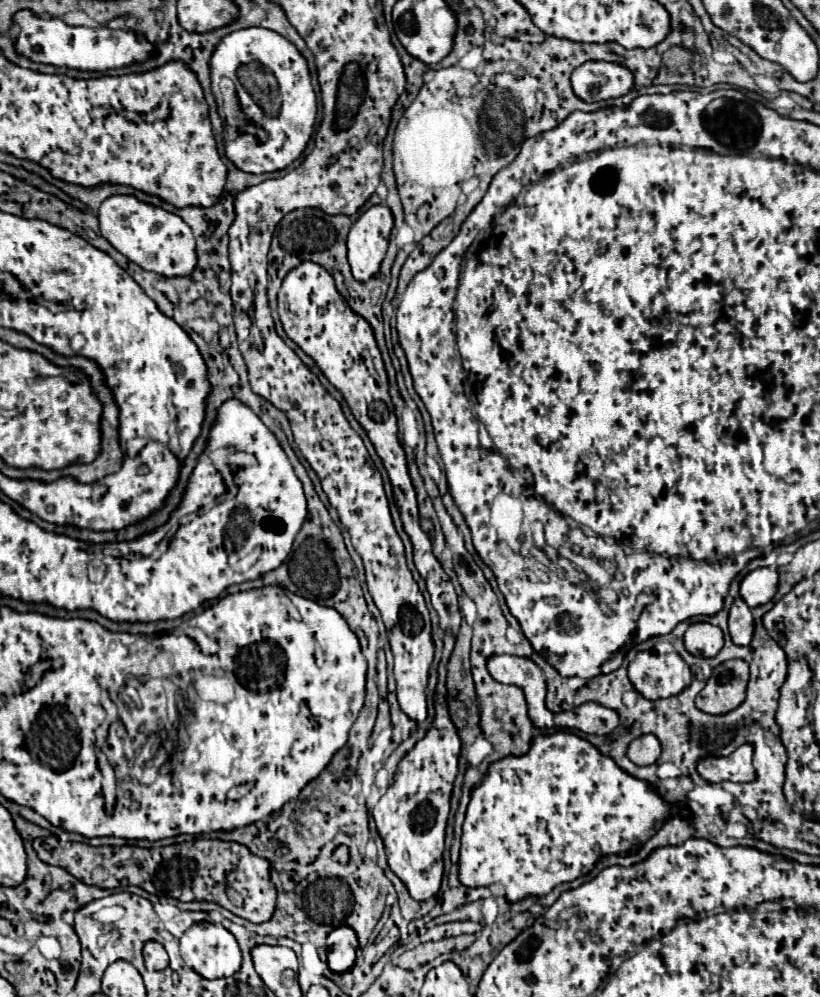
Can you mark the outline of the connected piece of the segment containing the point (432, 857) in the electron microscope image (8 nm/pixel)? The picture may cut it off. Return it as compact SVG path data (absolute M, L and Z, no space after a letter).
M442 656L438 668L436 684L436 702L434 702L434 722L432 728L420 738L414 748L398 762L394 784L386 790L380 802L374 806L372 816L378 828L380 838L384 840L386 858L390 870L404 882L410 896L418 902L432 898L440 890L444 864L444 828L450 812L450 794L452 784L458 774L458 754L460 738L450 720L446 706L446 662Z

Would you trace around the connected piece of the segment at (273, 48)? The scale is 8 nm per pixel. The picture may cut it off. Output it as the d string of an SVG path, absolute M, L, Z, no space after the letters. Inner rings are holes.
M266 28L236 30L236 32L224 36L224 40L220 40L220 44L216 46L216 52L212 54L212 64L210 64L210 76L212 76L212 92L214 92L214 98L218 104L218 114L222 118L224 118L224 100L222 100L220 80L226 76L234 82L234 86L238 90L240 106L244 108L248 120L268 132L266 142L260 142L256 134L248 134L248 132L240 132L234 140L226 140L226 156L236 164L236 168L240 168L242 172L250 172L250 174L276 172L276 170L282 170L288 164L292 164L304 152L304 148L314 132L318 108L316 108L316 94L314 94L312 82L310 82L308 64L292 42L284 40L284 36L280 36L272 30L266 30ZM254 62L268 68L276 78L276 84L278 84L276 92L264 90L264 94L268 94L268 96L262 96L262 100L274 98L276 100L274 104L256 102L248 94L248 90L240 84L240 70Z

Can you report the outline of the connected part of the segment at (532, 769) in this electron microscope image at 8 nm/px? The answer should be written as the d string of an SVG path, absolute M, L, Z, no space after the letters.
M564 730L552 732L552 734L538 734L532 738L530 742L530 750L522 756L506 756L500 758L496 762L492 762L488 766L488 772L484 776L484 780L472 788L470 792L470 802L468 802L468 810L466 810L466 820L464 820L464 834L462 834L462 848L460 848L460 862L458 862L458 880L468 886L468 888L478 888L478 886L490 886L490 884L502 884L506 890L506 900L518 902L524 900L526 896L546 896L554 886L562 884L562 882L572 882L580 876L586 876L588 872L594 870L598 858L602 856L628 856L640 850L640 846L650 840L660 828L662 824L670 818L670 816L682 816L682 818L690 818L690 810L686 804L670 804L666 802L648 782L638 780L634 776L630 776L626 770L622 770L610 756L604 756L598 752L596 746L592 746L586 738L580 738L576 734L568 734Z

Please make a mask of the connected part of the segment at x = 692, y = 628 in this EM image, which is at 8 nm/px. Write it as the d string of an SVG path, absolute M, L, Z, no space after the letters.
M708 622L690 624L684 632L684 644L686 650L694 656L716 656L724 646L722 630Z

